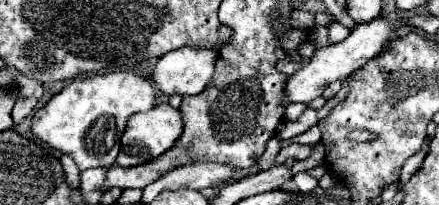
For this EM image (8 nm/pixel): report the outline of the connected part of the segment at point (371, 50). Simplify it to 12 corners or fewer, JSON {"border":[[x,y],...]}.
{"border":[[384,18],[316,48],[288,76],[288,102],[312,102],[396,38]]}

